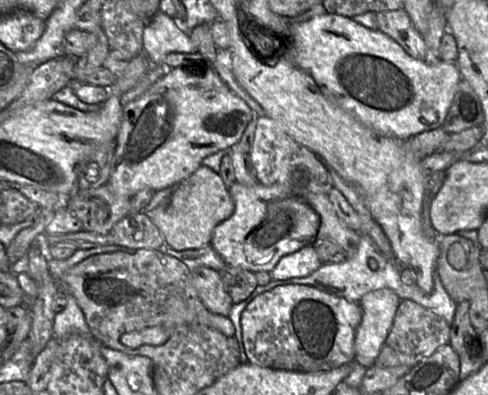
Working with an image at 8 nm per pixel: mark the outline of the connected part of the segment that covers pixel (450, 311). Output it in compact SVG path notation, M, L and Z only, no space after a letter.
M436 271L433 274L433 283L433 290L429 294L424 293L416 284L408 286L409 299L441 316L451 326L457 304L445 290Z

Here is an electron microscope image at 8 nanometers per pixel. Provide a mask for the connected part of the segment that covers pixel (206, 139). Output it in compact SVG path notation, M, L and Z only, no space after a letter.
M214 66L203 75L193 75L183 68L168 68L145 93L123 106L120 130L116 138L109 184L114 192L133 197L142 189L156 191L175 187L189 177L202 160L219 150L228 151L237 144L255 113L222 81Z

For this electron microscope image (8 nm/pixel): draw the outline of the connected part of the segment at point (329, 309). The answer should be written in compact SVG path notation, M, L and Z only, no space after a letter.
M276 286L256 296L241 313L242 340L249 363L297 372L329 371L354 360L355 332L362 319L357 302L321 291L313 286Z

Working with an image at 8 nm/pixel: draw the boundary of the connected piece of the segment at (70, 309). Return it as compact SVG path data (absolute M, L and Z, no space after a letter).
M61 289L67 299L63 310L55 313L53 321L53 334L56 338L63 339L70 334L81 334L85 337L93 337L85 320L85 316L75 297Z

